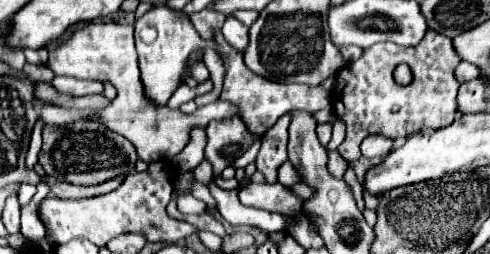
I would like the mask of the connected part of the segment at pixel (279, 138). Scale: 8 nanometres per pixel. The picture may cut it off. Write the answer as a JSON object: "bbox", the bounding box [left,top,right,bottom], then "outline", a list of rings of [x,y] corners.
{"bbox":[255,113,291,183],"outline":[[[285,113],[263,135],[261,149],[257,153],[255,165],[265,175],[267,183],[275,183],[277,181],[277,169],[283,163],[283,159],[287,159],[287,137],[289,137],[287,125],[289,123],[291,123],[291,113]]]}

